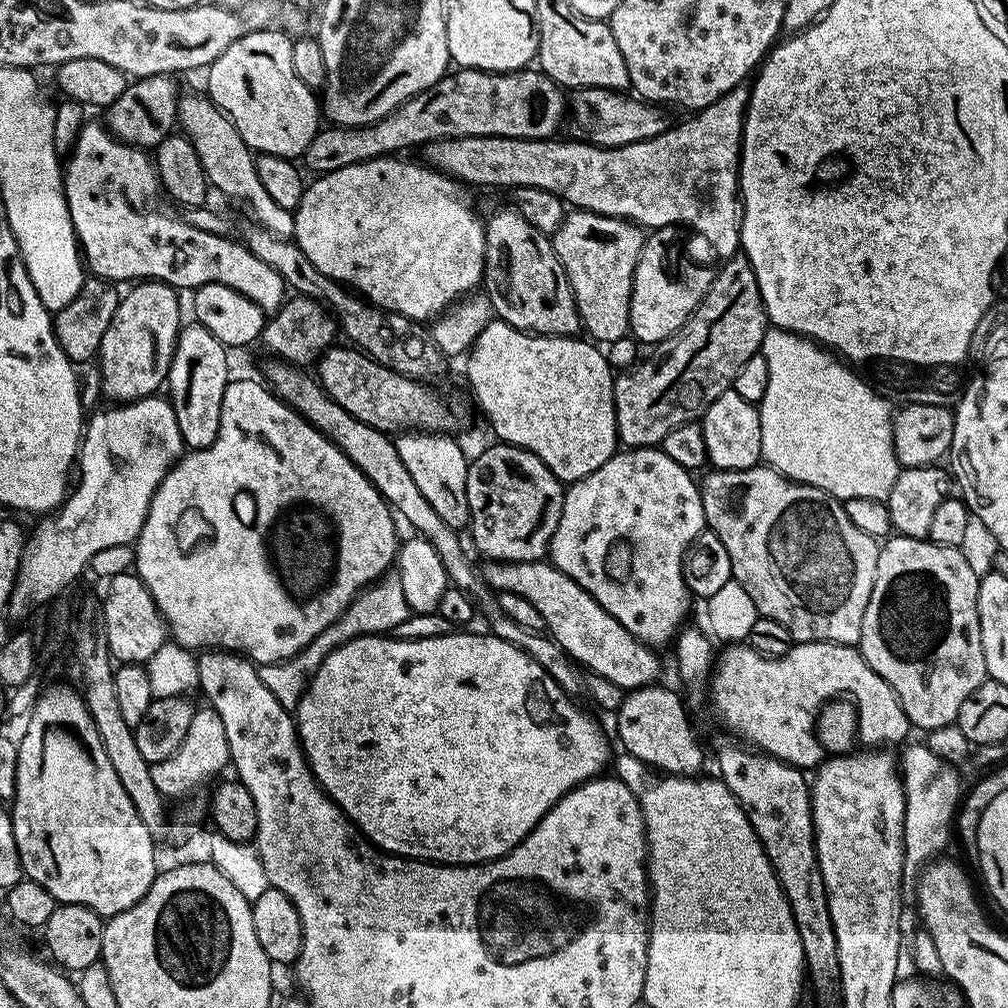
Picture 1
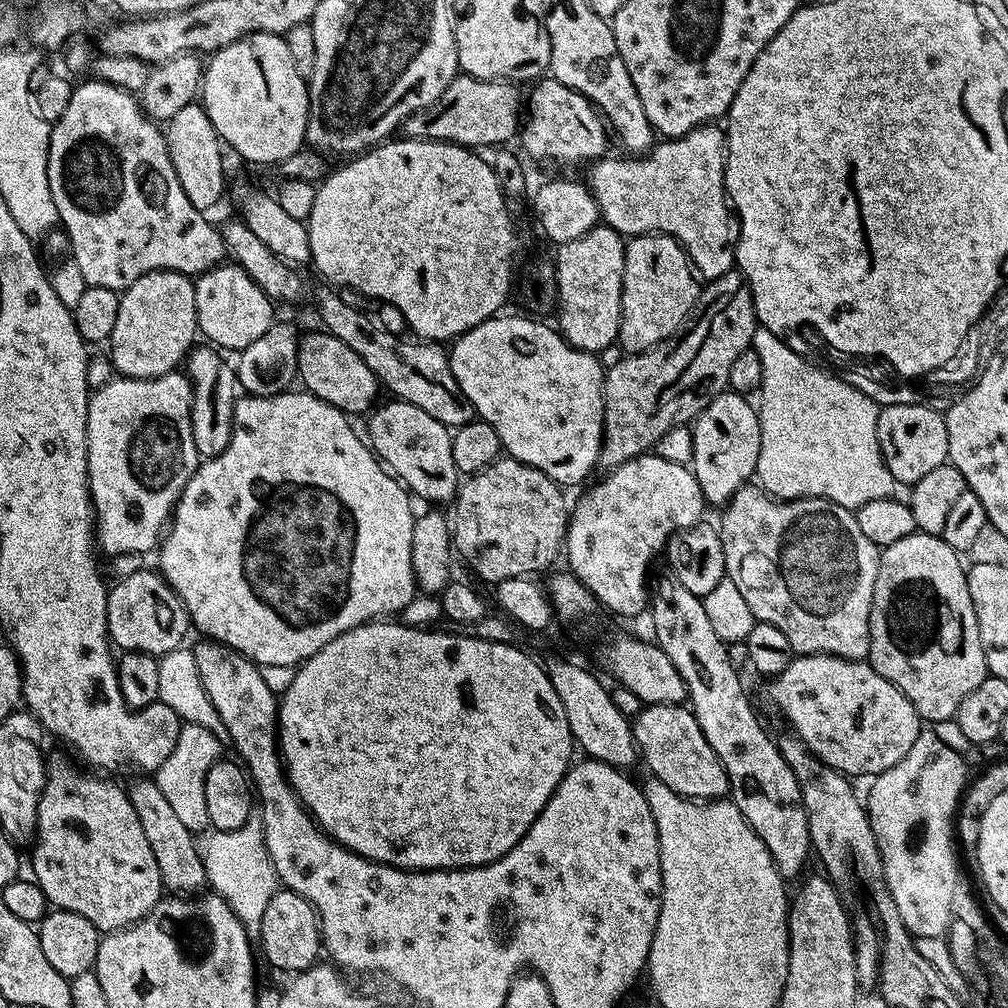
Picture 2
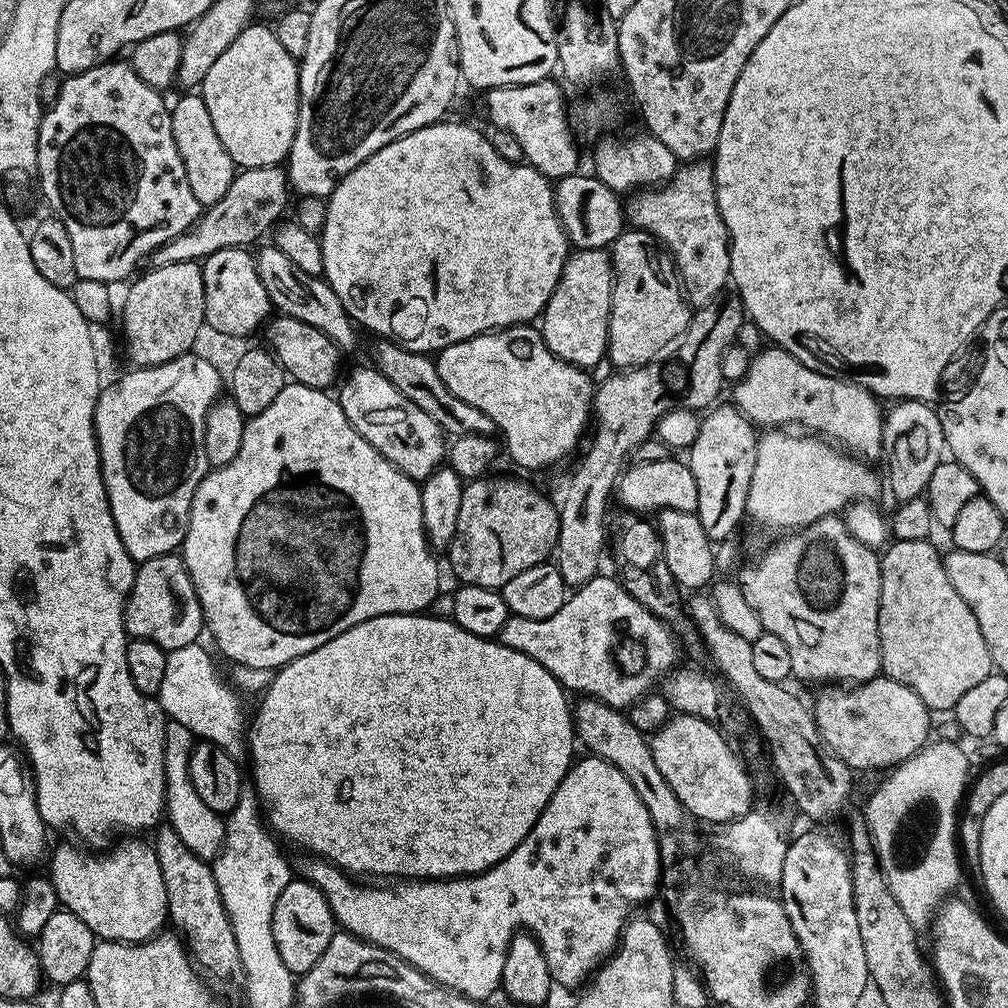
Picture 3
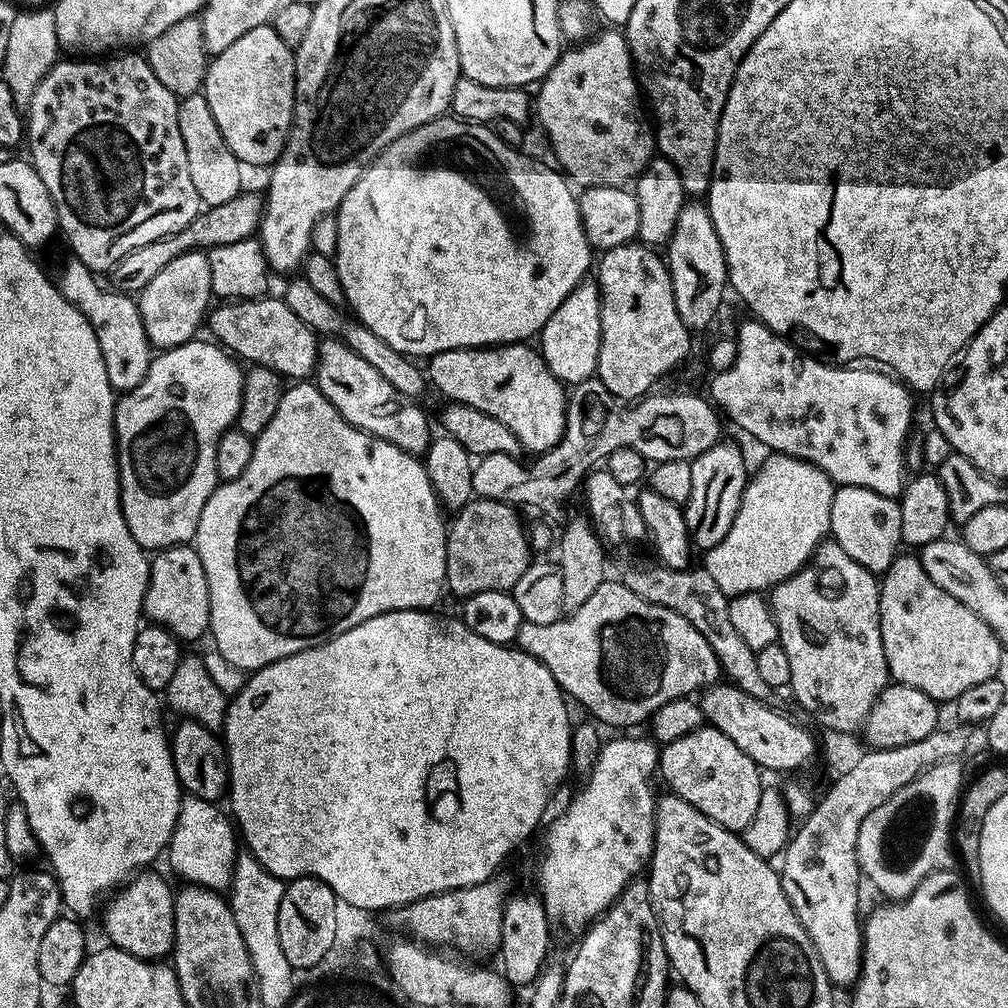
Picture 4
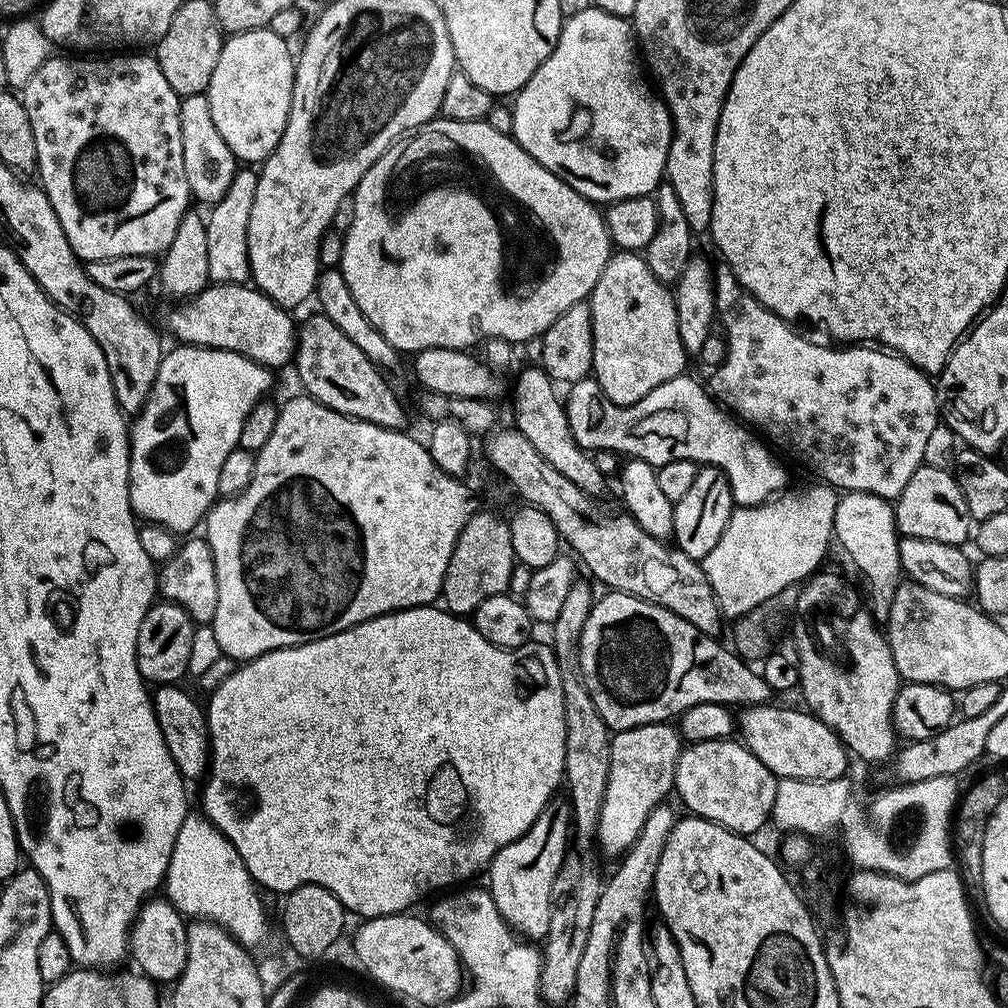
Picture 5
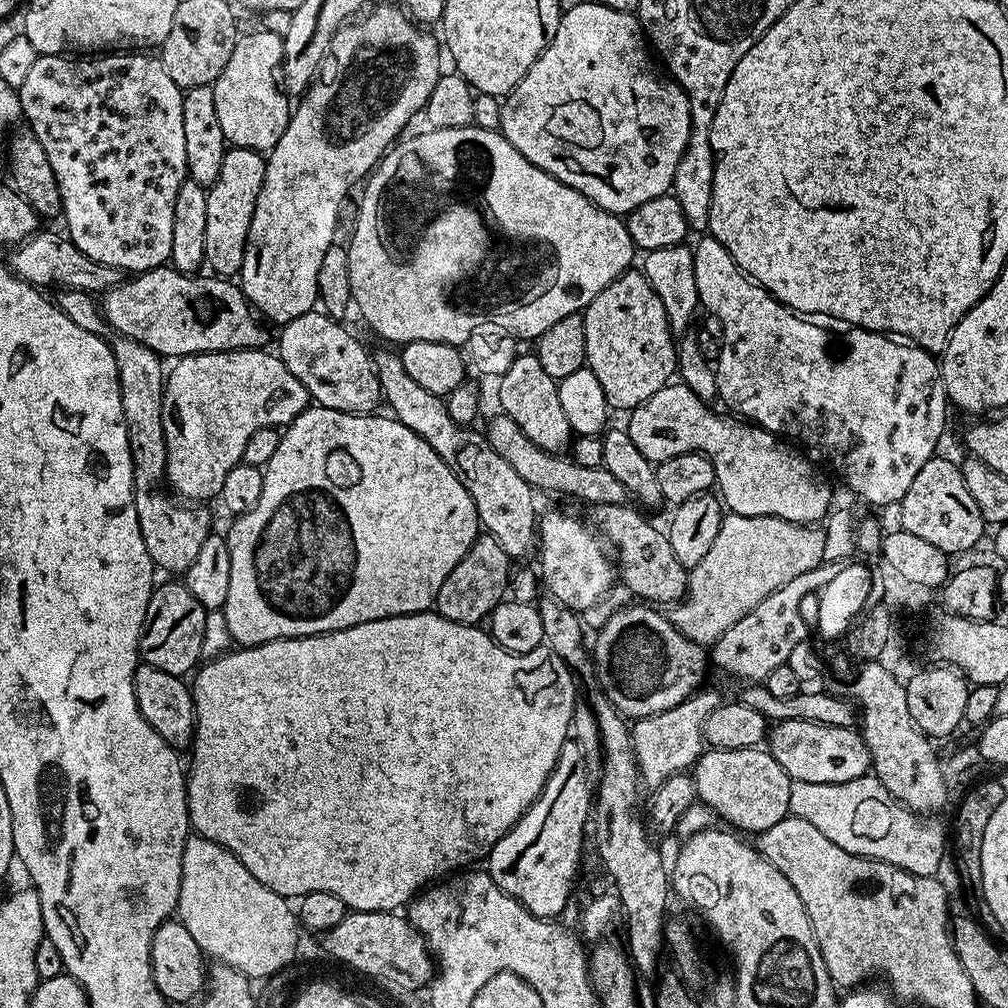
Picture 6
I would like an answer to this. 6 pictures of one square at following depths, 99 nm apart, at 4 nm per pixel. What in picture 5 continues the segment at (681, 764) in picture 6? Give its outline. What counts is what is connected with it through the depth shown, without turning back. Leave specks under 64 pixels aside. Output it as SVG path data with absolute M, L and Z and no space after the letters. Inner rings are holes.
M668 722L638 726L613 735L610 774L596 831L599 851L605 857L623 857L638 834L642 834L650 810L669 799L668 792L670 796L676 782L676 763L681 747L679 731Z

